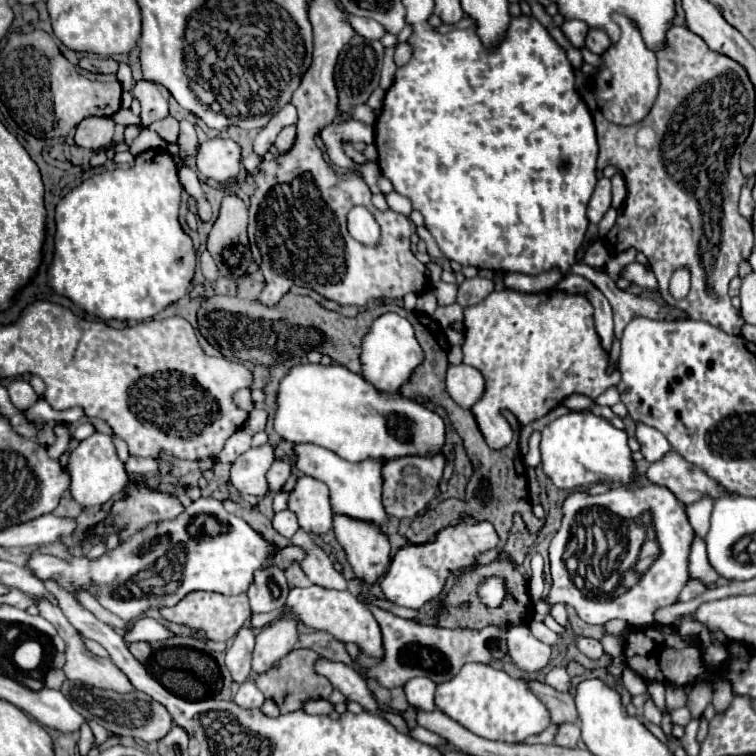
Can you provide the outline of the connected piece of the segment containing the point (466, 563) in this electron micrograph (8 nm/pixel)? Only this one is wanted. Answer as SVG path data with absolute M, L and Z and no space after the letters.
M461 516L455 526L445 526L431 542L425 544L407 544L401 546L391 562L389 572L381 580L381 588L393 604L405 608L421 608L429 600L437 598L445 590L445 582L459 570L471 568L477 564L477 556L481 552L489 552L497 548L499 534L491 522L477 520L475 516Z

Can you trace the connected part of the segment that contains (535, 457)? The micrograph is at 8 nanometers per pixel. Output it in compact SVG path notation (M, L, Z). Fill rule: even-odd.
M533 432L533 436L529 438L529 452L525 454L525 462L531 468L537 468L541 464L541 450L539 450L539 442L541 442L541 434Z

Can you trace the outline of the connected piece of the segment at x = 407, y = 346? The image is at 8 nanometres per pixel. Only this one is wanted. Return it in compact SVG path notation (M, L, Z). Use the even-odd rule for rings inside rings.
M383 314L377 318L363 338L363 378L369 380L375 388L387 390L387 392L397 392L403 382L409 380L411 370L421 364L423 360L423 350L415 340L413 326L401 318L399 314Z

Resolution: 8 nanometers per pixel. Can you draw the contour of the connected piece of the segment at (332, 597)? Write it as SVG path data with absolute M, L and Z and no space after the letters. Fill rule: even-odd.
M309 586L309 588L293 588L289 592L289 598L285 602L283 608L279 608L277 612L269 612L269 614L253 614L251 616L251 628L265 628L269 626L273 620L277 620L277 616L293 616L297 620L301 620L305 626L313 628L313 630L321 630L331 634L335 640L343 642L343 644L357 644L359 650L367 656L373 656L377 660L383 660L383 640L381 640L381 628L377 624L377 620L373 618L373 614L349 592L349 590L327 590L321 586Z

